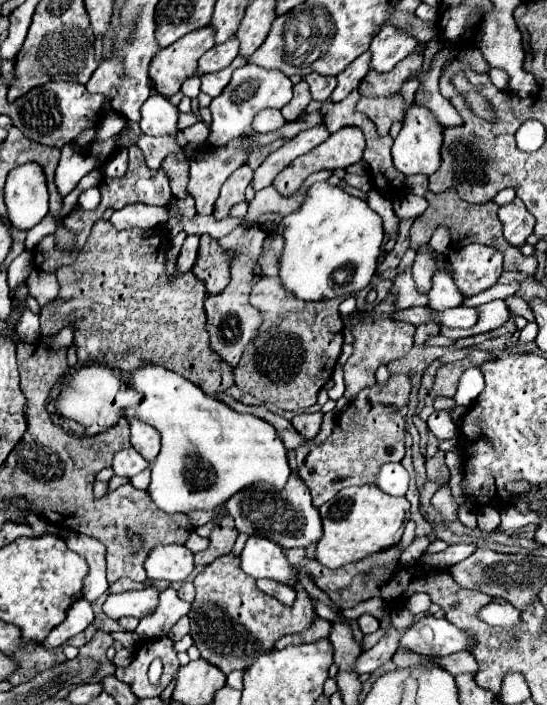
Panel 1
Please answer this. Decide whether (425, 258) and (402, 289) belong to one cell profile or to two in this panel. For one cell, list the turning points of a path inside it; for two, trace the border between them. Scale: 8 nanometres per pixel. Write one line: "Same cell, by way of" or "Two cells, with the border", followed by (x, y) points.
Two cells, with the border (412, 269), (413, 278), (416, 282), (418, 292), (427, 295)

